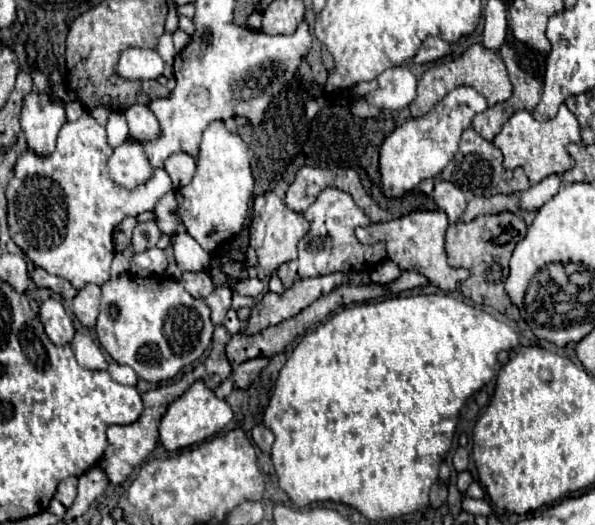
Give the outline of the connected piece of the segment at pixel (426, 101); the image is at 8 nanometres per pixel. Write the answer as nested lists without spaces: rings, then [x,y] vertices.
[[[473,44],[467,52],[463,52],[459,58],[451,60],[451,62],[445,62],[445,64],[437,64],[433,68],[429,68],[419,84],[417,84],[417,98],[413,100],[413,104],[409,106],[411,108],[411,114],[413,116],[423,116],[427,114],[447,92],[451,92],[453,88],[457,86],[471,86],[475,88],[481,96],[487,98],[489,106],[497,104],[497,102],[503,102],[511,96],[513,92],[513,86],[509,82],[509,74],[507,74],[507,68],[499,56],[499,52],[493,52],[493,50],[487,50],[485,46],[481,44]]]

